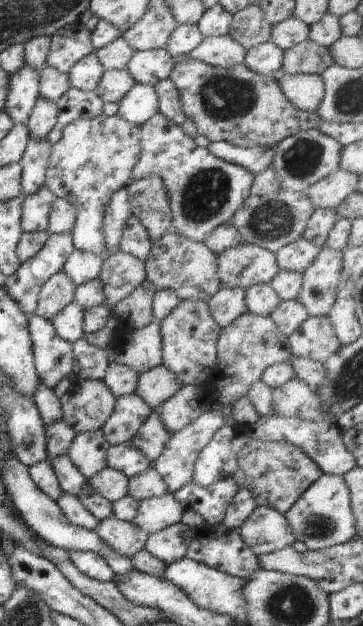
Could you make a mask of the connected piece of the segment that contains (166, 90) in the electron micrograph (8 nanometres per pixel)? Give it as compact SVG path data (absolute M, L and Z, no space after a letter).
M164 79L154 86L158 95L159 112L169 119L172 123L178 125L183 133L188 137L195 138L199 131L196 131L196 125L188 119L183 112L178 89L174 87L170 79Z

